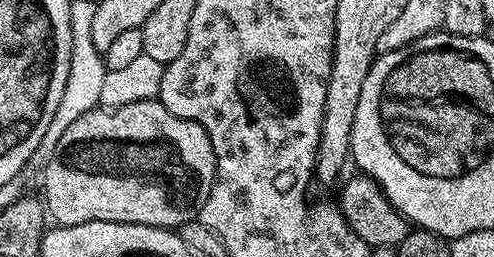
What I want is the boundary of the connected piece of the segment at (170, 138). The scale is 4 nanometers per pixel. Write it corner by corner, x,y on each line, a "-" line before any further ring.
150,100
134,103
126,103
125,106
118,106
116,109
97,107
90,110
82,119
78,119
66,130
66,135
54,147
54,155
50,155
50,163
46,163
42,174
44,180
44,193
42,200
46,206
46,213
52,217
57,226
77,225
78,223
90,223
91,221
113,221
114,223
146,223
163,229
179,230
181,225
187,221
195,221
200,216
202,207
210,195
210,187
216,182
216,156
214,147
210,143
210,135
198,123
190,119
178,119
178,115
166,111
166,107
160,100

